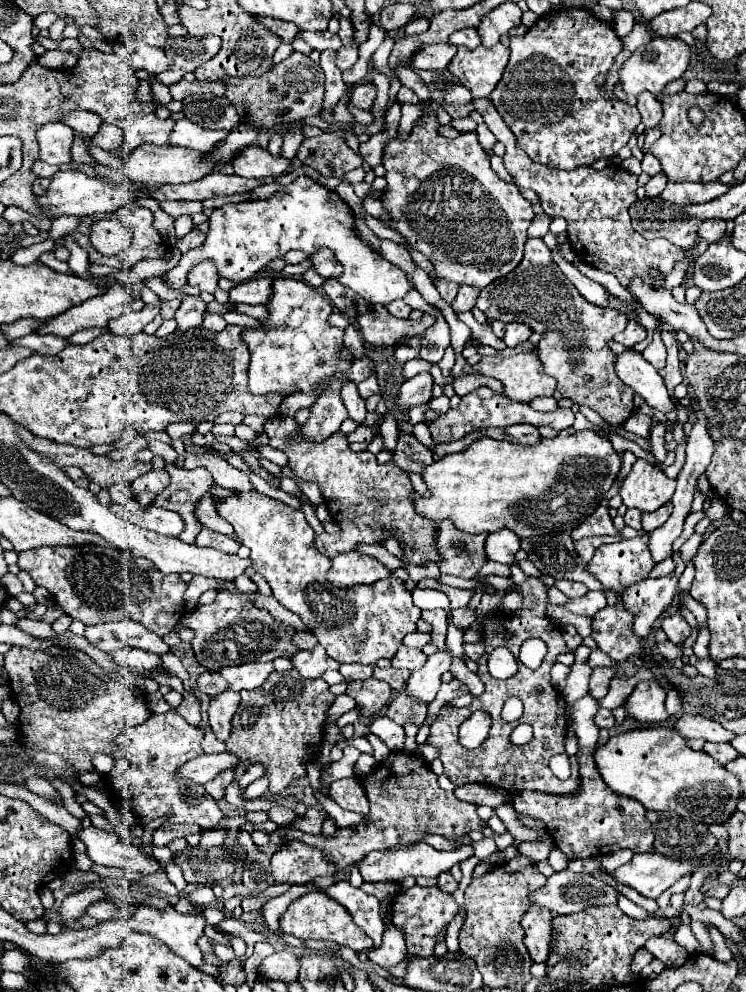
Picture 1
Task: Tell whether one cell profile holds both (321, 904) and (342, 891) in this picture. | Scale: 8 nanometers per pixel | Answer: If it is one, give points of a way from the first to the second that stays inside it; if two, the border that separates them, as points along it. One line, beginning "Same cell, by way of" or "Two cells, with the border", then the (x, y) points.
Two cells, with the border (324, 891), (330, 899), (345, 907), (345, 910), (348, 910), (349, 914), (352, 915), (356, 925), (361, 927)

